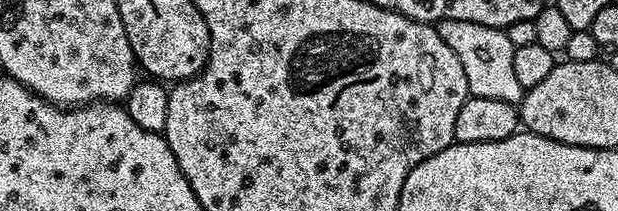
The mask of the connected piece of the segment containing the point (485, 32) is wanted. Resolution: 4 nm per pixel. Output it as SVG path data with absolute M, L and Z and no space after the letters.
M442 20L436 26L438 36L450 44L454 56L458 56L463 70L466 72L466 84L469 95L473 98L486 96L486 100L506 100L516 104L524 97L522 84L514 76L514 52L505 31L499 26L474 24L470 20Z

